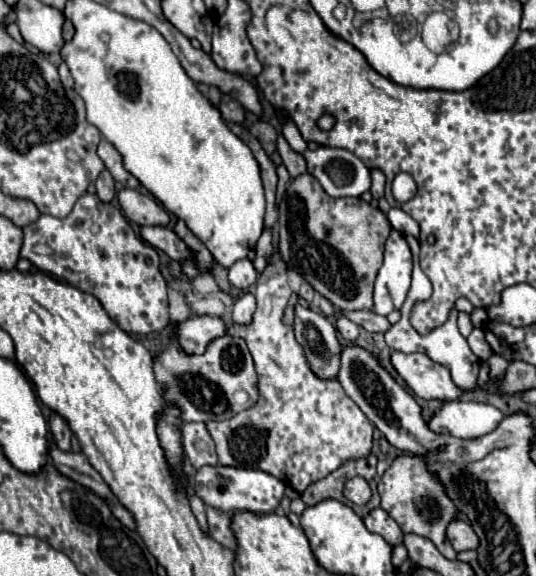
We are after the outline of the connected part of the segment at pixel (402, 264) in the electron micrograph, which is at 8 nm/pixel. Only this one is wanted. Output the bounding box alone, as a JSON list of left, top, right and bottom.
[373,228,411,316]

